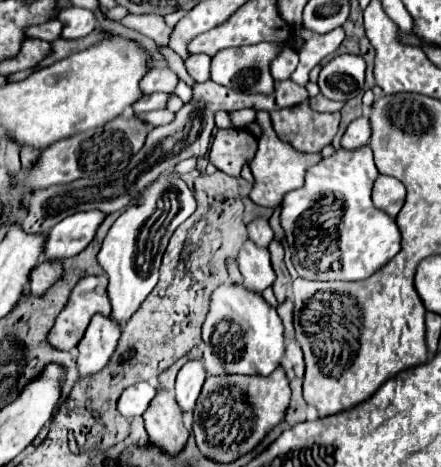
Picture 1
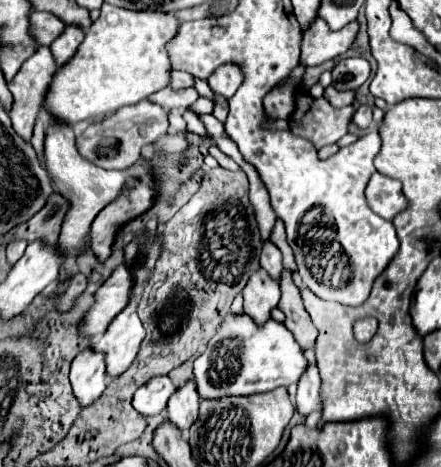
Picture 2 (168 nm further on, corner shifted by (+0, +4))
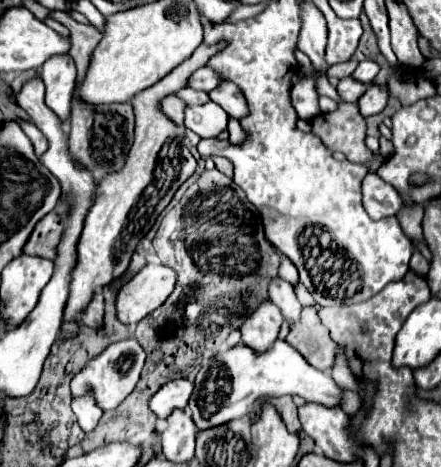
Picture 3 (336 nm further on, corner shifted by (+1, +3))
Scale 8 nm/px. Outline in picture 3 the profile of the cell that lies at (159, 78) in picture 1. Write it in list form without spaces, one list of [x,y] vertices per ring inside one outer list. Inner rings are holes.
[[[204,67],[204,69],[198,69],[198,71],[190,77],[188,85],[190,85],[192,89],[212,91],[212,89],[216,89],[222,81],[226,81],[222,75],[214,73],[214,69],[210,69],[210,67]]]

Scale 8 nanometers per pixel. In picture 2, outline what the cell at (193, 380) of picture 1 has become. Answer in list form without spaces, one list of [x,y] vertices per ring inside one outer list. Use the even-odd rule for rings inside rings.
[[[187,380],[171,396],[167,404],[167,418],[185,432],[197,420],[197,410],[199,410],[199,392],[195,392],[195,380]]]

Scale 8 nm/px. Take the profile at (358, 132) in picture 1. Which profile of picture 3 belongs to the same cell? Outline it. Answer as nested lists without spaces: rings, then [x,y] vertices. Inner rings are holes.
[[[370,85],[368,91],[360,97],[360,103],[358,103],[360,113],[364,117],[380,113],[386,107],[388,97],[390,97],[390,93],[386,93],[386,85]]]

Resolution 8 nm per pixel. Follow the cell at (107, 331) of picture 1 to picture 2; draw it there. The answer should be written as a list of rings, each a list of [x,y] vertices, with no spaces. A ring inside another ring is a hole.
[[[87,346],[79,356],[75,356],[69,378],[73,384],[73,394],[81,406],[97,400],[107,384],[103,352],[95,352],[95,348]]]

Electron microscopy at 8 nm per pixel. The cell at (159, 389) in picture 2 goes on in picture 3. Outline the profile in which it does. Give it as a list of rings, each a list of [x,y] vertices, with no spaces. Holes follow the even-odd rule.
[[[174,379],[168,381],[152,399],[150,399],[150,409],[160,417],[166,419],[174,409],[186,409],[188,399],[192,395],[194,383],[188,379]]]

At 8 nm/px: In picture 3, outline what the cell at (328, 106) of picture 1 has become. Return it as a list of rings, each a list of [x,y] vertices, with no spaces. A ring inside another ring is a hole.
[[[344,77],[340,83],[338,83],[338,93],[344,101],[348,103],[356,103],[360,99],[360,95],[364,95],[368,87],[364,83],[358,83],[354,77]]]

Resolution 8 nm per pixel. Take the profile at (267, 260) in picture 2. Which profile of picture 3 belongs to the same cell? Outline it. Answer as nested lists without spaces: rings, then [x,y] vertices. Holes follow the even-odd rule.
[[[274,279],[270,283],[270,299],[272,299],[274,305],[278,305],[278,309],[282,311],[282,317],[288,323],[300,321],[302,305],[296,299],[296,293],[294,293],[294,289],[292,289],[290,283],[286,283],[284,279]]]

